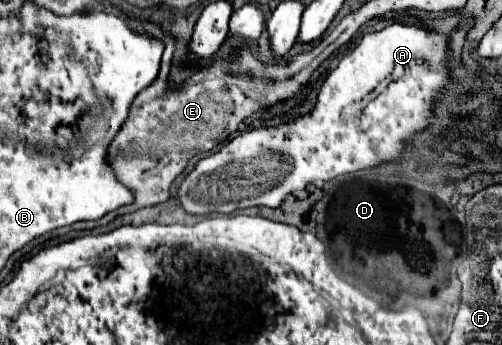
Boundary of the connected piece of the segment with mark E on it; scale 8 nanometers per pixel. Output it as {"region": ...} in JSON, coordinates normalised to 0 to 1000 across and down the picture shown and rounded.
{"region":[[[321,96],[321,113],[329,125],[325,171],[321,171],[321,200],[301,241],[301,252],[289,252],[261,299],[257,339],[217,414],[213,438],[213,472],[229,496],[229,513],[237,513],[237,530],[249,542],[261,542],[261,559],[269,559],[269,588],[253,600],[237,600],[229,617],[213,617],[205,635],[193,641],[157,641],[129,670],[149,670],[149,664],[185,664],[197,652],[209,652],[225,641],[233,623],[249,623],[261,612],[273,612],[281,600],[313,594],[337,577],[337,542],[345,519],[369,490],[373,467],[396,443],[420,438],[428,420],[440,420],[460,386],[472,380],[476,368],[476,333],[484,322],[508,316],[508,310],[528,310],[528,304],[548,304],[552,293],[564,293],[588,270],[596,270],[620,212],[679,130],[667,119],[659,125],[612,200],[604,200],[596,217],[588,217],[576,235],[564,241],[536,241],[524,246],[516,235],[504,235],[496,223],[480,217],[424,217],[416,206],[392,206],[384,223],[369,235],[369,246],[357,264],[337,264],[333,258],[333,212],[341,188],[341,165],[349,148],[349,125],[337,101]]]}

